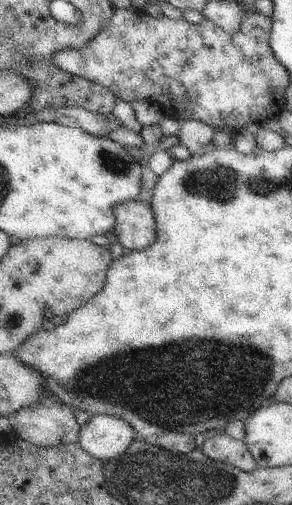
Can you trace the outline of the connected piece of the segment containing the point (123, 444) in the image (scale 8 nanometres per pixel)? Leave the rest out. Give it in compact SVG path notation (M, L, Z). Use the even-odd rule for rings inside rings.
M100 413L81 426L77 443L89 455L107 462L124 454L135 436L134 428L125 420Z

